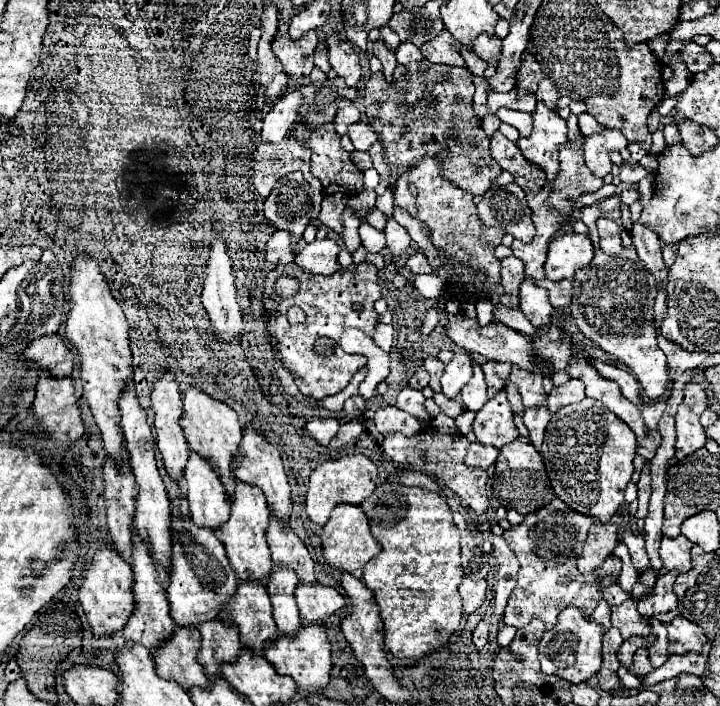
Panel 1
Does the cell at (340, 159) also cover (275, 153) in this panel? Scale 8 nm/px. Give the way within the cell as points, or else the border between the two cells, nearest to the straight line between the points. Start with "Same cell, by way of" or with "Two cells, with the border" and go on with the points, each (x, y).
Two cells, with the border (286, 136), (294, 137), (298, 142), (308, 145), (309, 149), (311, 149), (310, 172), (312, 176), (315, 176), (322, 182), (325, 195)

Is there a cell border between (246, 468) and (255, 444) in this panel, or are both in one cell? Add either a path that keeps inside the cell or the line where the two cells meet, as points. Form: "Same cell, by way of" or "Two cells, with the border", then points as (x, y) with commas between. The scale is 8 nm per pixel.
Same cell, by way of (257, 458)

